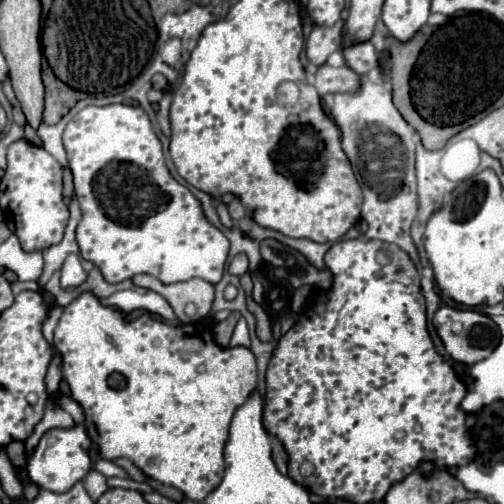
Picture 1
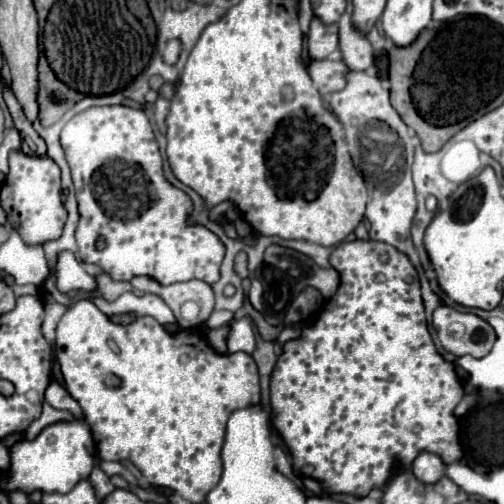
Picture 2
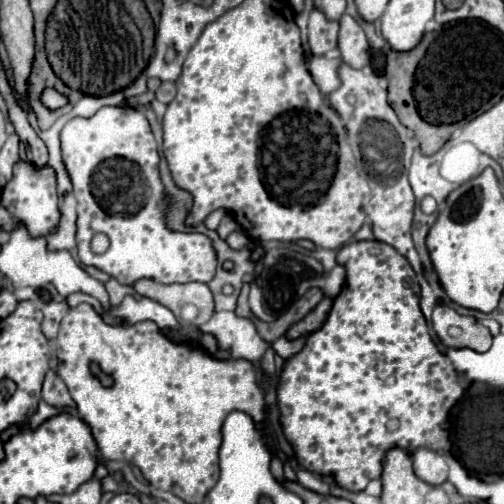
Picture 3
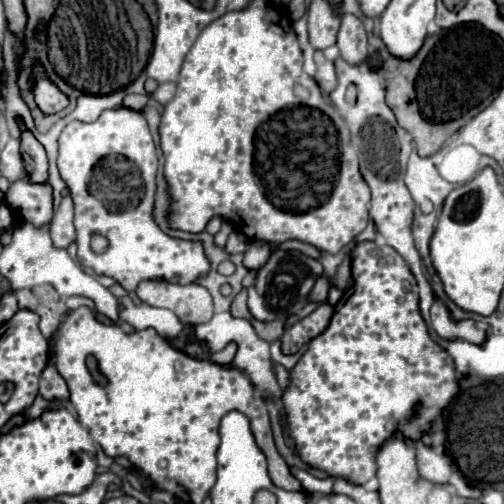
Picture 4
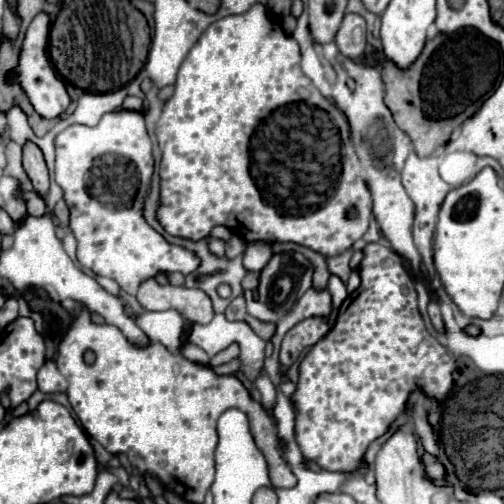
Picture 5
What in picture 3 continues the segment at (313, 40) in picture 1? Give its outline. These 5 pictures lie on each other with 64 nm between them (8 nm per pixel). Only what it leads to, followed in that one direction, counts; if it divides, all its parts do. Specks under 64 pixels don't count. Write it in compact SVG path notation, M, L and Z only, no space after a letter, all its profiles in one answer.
M314 8L308 22L310 52L316 56L324 56L328 50L336 48L336 38L338 38L338 22L326 20L326 16Z

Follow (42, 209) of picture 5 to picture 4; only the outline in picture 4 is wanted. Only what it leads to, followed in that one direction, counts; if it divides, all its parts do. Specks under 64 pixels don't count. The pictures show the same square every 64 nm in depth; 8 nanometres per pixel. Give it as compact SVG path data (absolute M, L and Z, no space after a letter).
M20 178L10 184L4 202L26 222L36 228L52 222L54 206L52 206L52 186L48 182L38 184L28 178Z

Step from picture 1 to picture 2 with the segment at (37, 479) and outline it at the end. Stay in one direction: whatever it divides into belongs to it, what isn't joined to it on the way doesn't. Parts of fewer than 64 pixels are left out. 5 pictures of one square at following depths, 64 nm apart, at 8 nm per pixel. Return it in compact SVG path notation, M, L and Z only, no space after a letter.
M72 420L72 422L60 422L44 428L40 436L32 442L22 440L10 448L10 474L8 478L2 478L2 488L6 492L10 490L22 490L26 494L34 490L42 492L70 492L80 480L88 478L94 468L94 440L90 436L88 424L84 420Z

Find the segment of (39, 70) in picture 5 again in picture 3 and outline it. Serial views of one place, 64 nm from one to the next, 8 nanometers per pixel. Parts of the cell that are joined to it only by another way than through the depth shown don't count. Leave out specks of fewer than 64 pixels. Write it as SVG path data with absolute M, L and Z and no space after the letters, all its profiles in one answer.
M46 88L46 90L44 90L42 100L44 100L44 106L48 106L48 108L52 108L52 110L62 108L62 106L68 104L68 100L66 100L60 92L56 92L56 90L52 90L52 88Z

